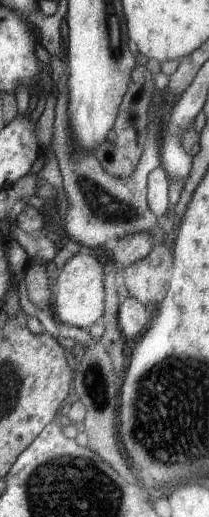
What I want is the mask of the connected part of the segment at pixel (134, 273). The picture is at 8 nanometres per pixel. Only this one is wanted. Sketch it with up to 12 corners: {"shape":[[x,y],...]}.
{"shape":[[165,243],[123,271],[129,296],[156,304],[173,253]]}

